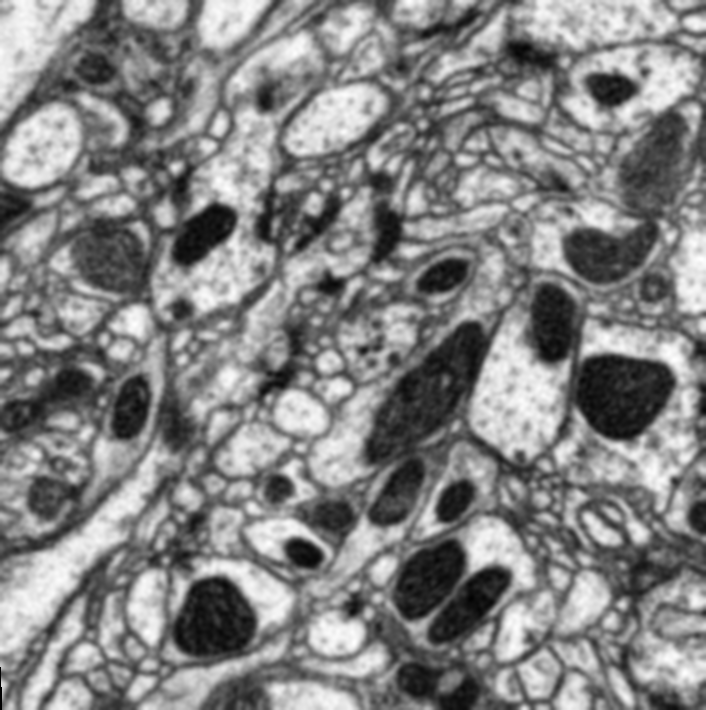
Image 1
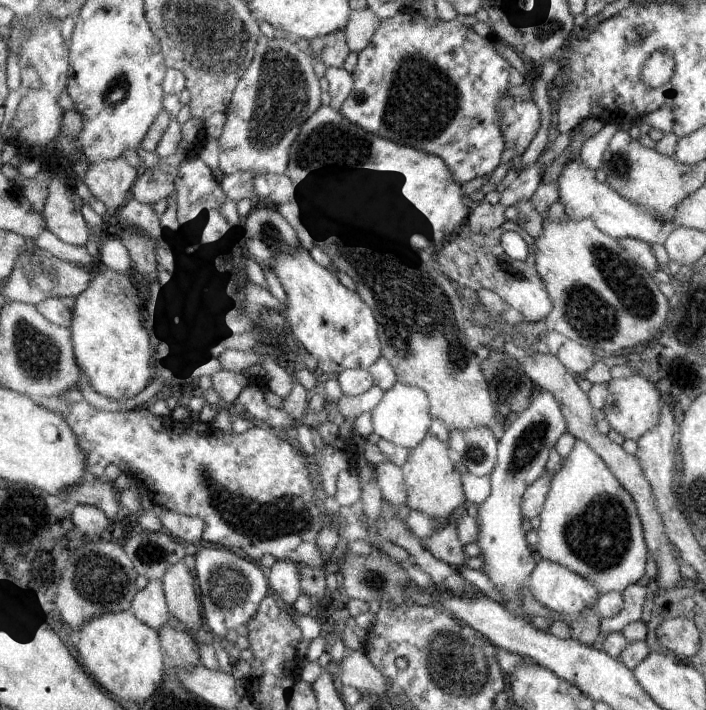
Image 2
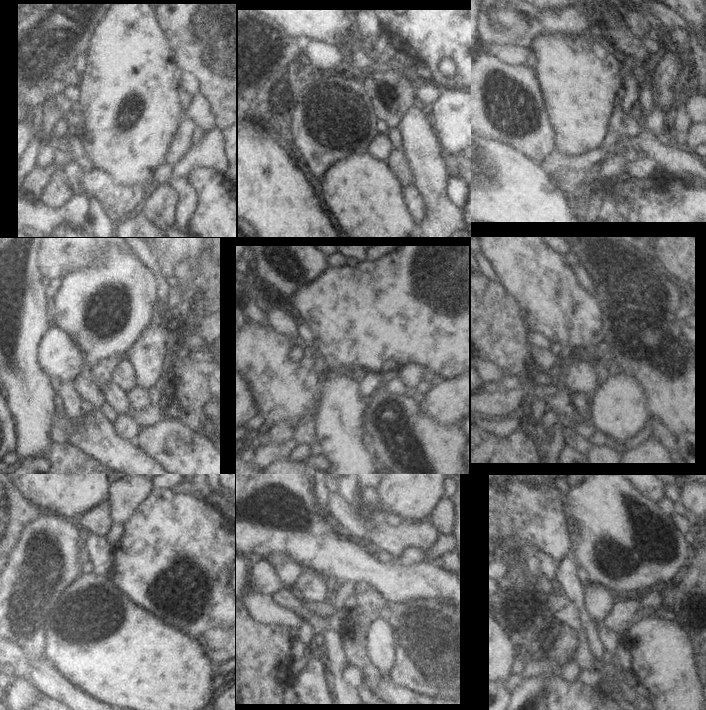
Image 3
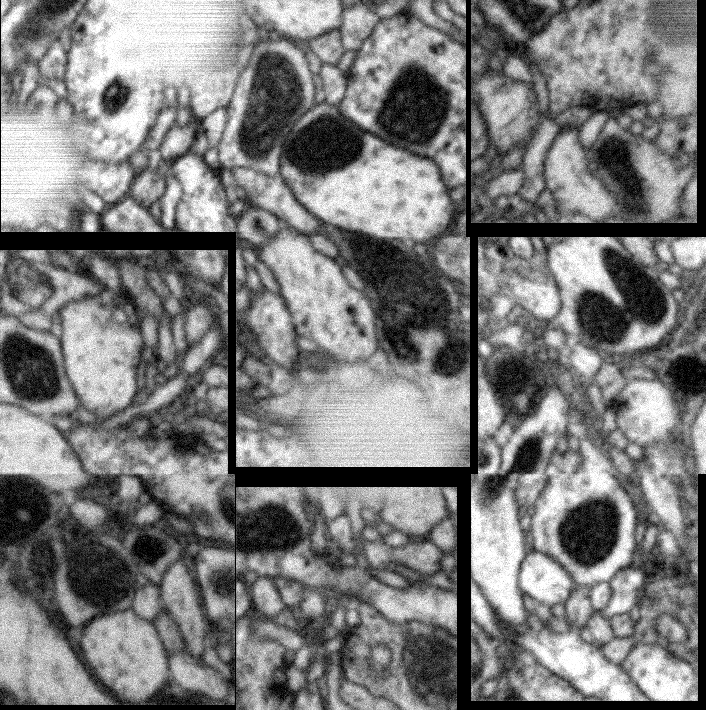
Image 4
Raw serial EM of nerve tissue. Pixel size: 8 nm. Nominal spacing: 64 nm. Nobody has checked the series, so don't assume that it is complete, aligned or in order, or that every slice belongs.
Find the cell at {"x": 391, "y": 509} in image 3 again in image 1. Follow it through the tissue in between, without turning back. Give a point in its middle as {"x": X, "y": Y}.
{"x": 252, "y": 447}

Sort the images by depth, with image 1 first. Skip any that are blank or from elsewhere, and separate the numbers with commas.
1, 2, 4, 3

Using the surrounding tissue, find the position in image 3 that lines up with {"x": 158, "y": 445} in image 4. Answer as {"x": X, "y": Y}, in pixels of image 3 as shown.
{"x": 637, "y": 180}

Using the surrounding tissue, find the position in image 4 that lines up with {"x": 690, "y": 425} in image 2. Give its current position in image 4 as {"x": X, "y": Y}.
{"x": 697, "y": 425}

